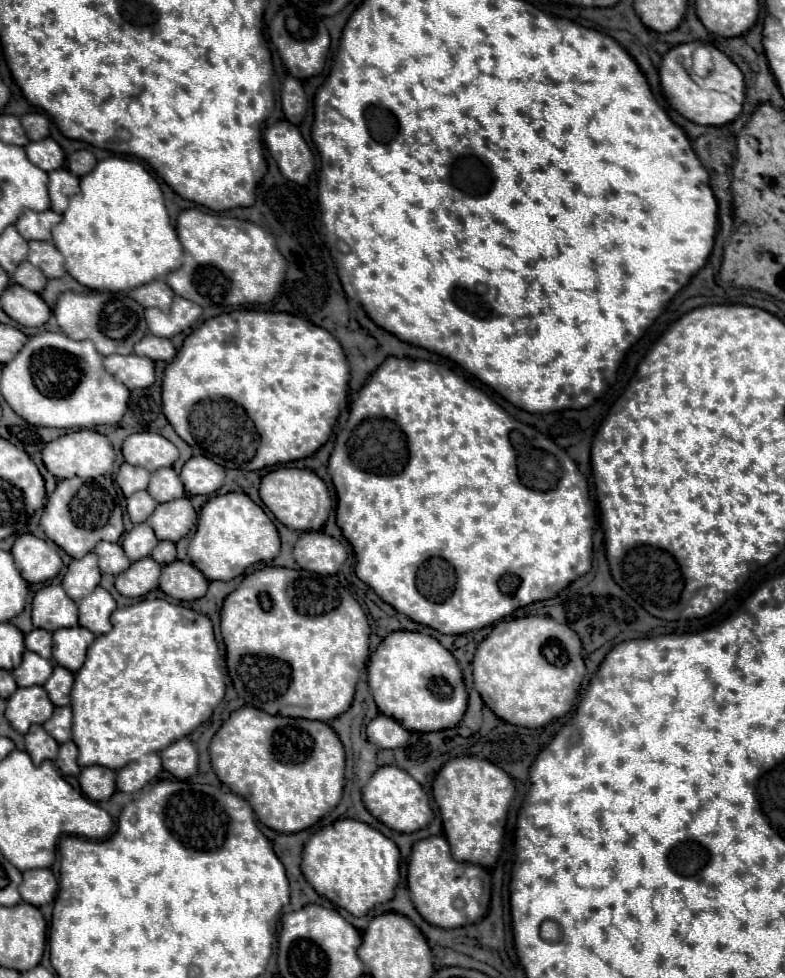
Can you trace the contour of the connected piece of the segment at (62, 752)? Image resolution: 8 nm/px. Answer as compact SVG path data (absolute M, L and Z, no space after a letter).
M73 741L61 743L59 745L59 757L55 759L55 765L61 769L65 775L79 775L79 765L77 765L77 745Z

